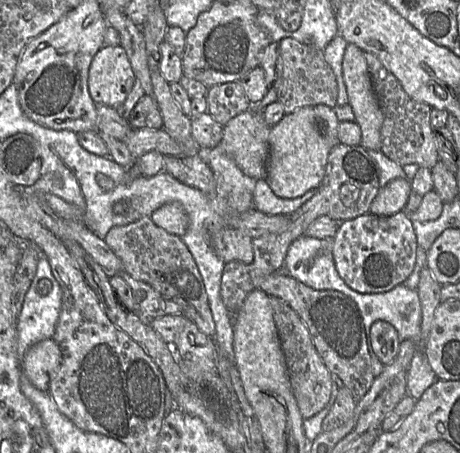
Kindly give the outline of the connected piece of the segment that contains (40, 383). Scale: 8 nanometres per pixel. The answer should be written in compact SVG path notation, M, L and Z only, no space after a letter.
M51 339L42 340L29 348L24 358L24 374L41 391L48 391L50 380L61 362L61 351Z

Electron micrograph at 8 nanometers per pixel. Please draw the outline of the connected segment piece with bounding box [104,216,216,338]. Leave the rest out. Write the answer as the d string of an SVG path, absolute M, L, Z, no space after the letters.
M144 216L126 225L112 227L104 240L121 260L124 272L149 284L163 298L177 303L182 309L181 314L193 321L203 334L214 338L216 325L203 279L192 254L180 237L157 226L150 216Z

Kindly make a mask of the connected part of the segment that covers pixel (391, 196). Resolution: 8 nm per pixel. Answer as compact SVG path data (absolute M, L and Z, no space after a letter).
M396 178L379 189L373 199L369 213L377 216L391 216L405 210L410 193L411 181L407 178Z

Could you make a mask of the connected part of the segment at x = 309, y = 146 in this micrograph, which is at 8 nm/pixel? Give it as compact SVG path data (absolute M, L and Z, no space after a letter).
M313 106L302 107L286 114L271 128L268 143L269 156L265 181L276 196L295 199L319 187L332 147L321 132Z

